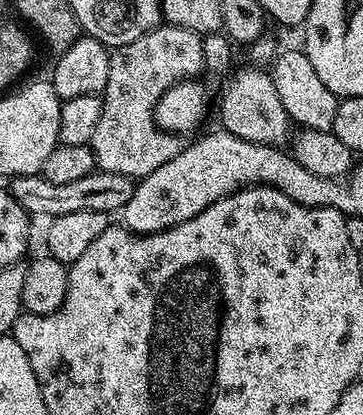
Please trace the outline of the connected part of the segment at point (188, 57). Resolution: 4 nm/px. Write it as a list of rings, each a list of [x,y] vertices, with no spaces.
[[[162,24],[151,32],[139,36],[139,40],[131,40],[131,44],[116,47],[109,55],[111,72],[107,72],[107,84],[101,94],[103,113],[99,116],[99,125],[95,127],[95,136],[91,149],[98,167],[107,172],[119,172],[119,176],[127,176],[134,180],[146,178],[155,168],[167,164],[167,160],[175,160],[183,145],[182,139],[176,134],[169,134],[157,127],[155,120],[155,104],[163,92],[167,92],[177,82],[193,80],[200,70],[206,69],[203,54],[202,35],[193,30]]]

